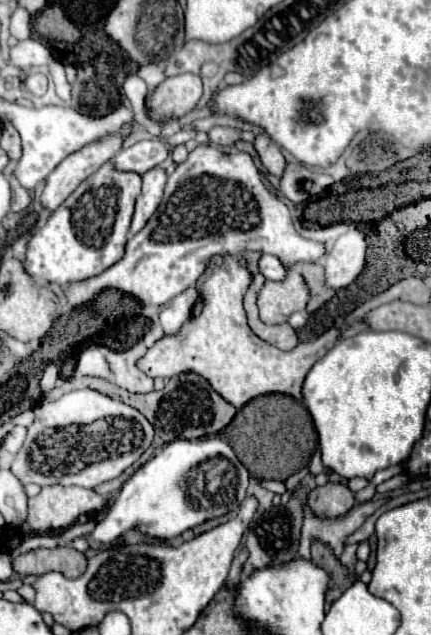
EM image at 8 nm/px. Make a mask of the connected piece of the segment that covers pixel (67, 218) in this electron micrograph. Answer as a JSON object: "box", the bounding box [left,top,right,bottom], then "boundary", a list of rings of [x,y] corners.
{"box":[25,162,141,286],"boundary":[[[113,162],[103,164],[93,176],[89,176],[81,186],[47,218],[43,228],[37,228],[27,244],[25,270],[29,270],[31,278],[37,282],[55,282],[59,286],[71,284],[77,280],[85,280],[101,274],[109,266],[113,266],[125,252],[127,232],[133,216],[135,198],[141,192],[141,176],[137,172],[119,172]]]}

